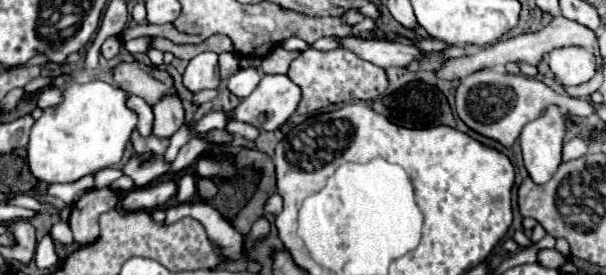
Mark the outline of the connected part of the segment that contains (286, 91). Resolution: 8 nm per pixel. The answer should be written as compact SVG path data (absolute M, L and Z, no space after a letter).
M264 75L250 97L242 99L232 119L264 131L276 131L296 111L302 89L288 75Z

